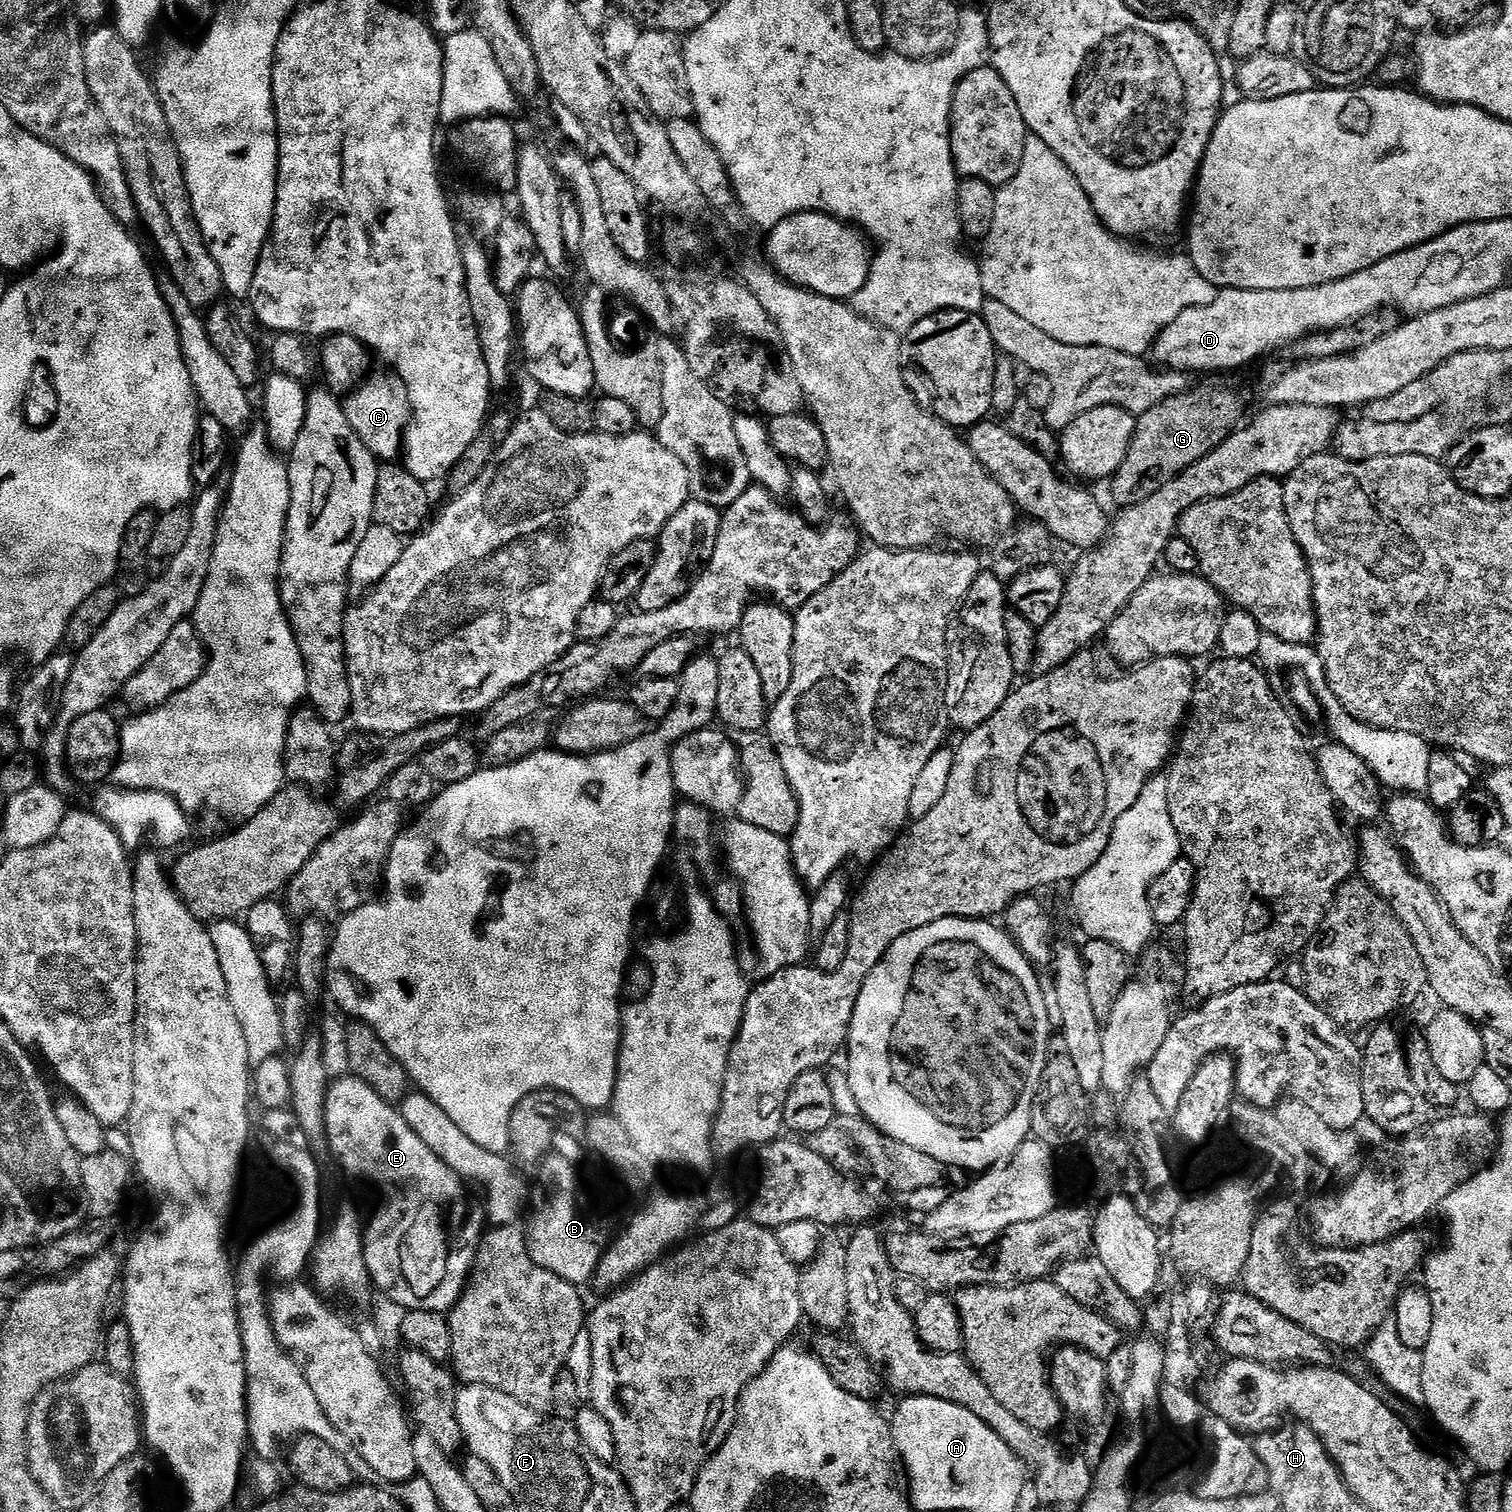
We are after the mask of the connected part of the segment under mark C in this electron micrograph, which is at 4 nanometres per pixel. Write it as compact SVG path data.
M373 375L349 400L343 401L346 422L362 438L366 450L376 456L377 461L392 462L401 455L404 447L404 432L412 419L412 407L408 397L408 385L399 376Z

